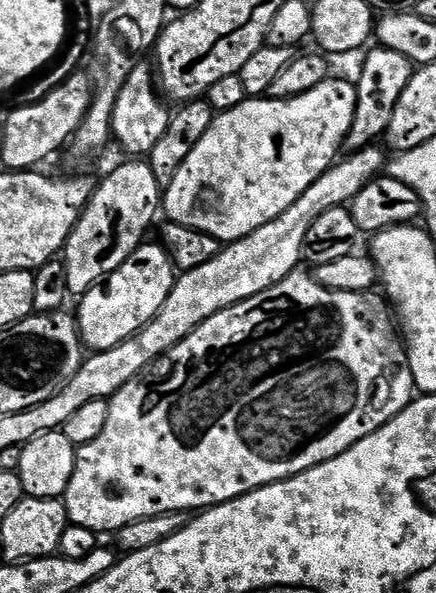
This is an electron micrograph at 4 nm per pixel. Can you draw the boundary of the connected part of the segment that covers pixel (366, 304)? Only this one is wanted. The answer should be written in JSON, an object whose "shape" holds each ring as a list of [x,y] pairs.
{"shape":[[[296,269],[289,273],[289,277],[265,289],[265,293],[257,293],[257,297],[249,297],[229,309],[221,309],[221,313],[209,317],[209,321],[193,329],[193,333],[189,333],[189,337],[185,337],[185,341],[181,341],[168,355],[162,355],[142,375],[126,383],[116,395],[111,396],[109,421],[105,421],[105,429],[101,429],[101,434],[89,441],[89,445],[78,448],[75,452],[73,477],[62,497],[71,523],[93,529],[97,533],[116,533],[142,519],[175,512],[199,513],[208,507],[228,503],[245,493],[268,487],[270,483],[292,479],[295,475],[345,453],[350,447],[357,445],[357,441],[369,437],[369,433],[381,429],[389,420],[397,417],[397,413],[401,413],[413,402],[417,388],[405,340],[388,300],[382,294],[375,295],[371,291],[334,291],[318,283],[310,270],[303,270]]]}

